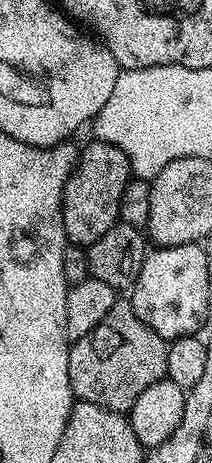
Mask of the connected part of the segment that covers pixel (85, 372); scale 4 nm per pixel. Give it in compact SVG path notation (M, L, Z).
M116 299L109 307L109 315L105 315L105 319L101 319L101 323L97 323L97 327L93 327L93 331L89 331L89 335L74 341L67 350L72 394L85 403L105 407L114 413L130 414L133 403L137 403L137 395L141 395L141 391L145 391L145 387L166 378L167 346L168 342L164 341L161 335L157 335L157 331L150 329L135 314L130 300Z

